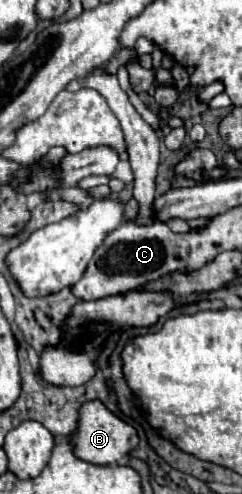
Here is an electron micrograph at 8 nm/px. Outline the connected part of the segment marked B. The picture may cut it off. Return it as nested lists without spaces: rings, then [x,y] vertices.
[[[100,400],[82,404],[78,432],[74,434],[74,454],[78,458],[90,464],[100,464],[100,466],[126,464],[130,460],[130,452],[138,446],[138,440],[140,438],[138,438],[136,428],[132,428],[122,418],[118,418],[114,412],[110,412]]]

